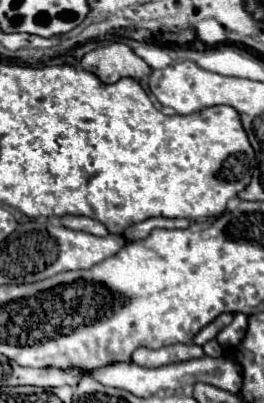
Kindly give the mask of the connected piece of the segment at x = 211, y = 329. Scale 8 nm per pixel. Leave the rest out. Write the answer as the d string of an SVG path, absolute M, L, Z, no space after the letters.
M221 314L219 318L215 318L211 324L207 324L197 336L195 336L195 340L193 340L193 344L199 344L199 346L203 346L203 344L207 344L209 340L213 340L229 322L233 320L233 314Z

